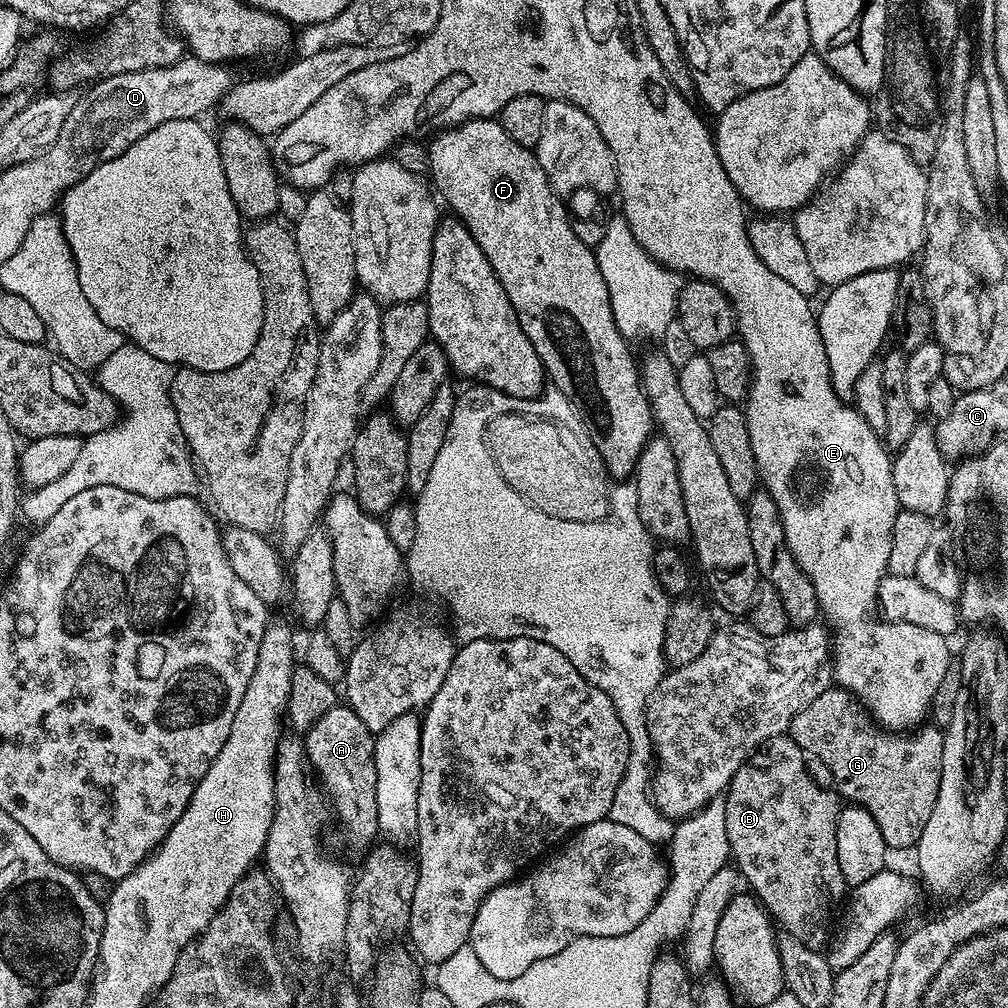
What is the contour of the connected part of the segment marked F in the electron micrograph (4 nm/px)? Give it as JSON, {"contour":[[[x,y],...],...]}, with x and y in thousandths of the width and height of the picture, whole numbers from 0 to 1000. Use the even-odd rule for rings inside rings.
{"contour":[[[495,118],[464,119],[432,132],[428,139],[429,143],[424,144],[428,182],[436,193],[437,190],[440,193],[452,217],[466,228],[470,240],[478,244],[482,260],[490,264],[490,272],[494,280],[498,280],[522,335],[526,335],[530,347],[534,347],[547,384],[569,399],[582,436],[587,436],[600,466],[607,472],[615,472],[611,474],[626,473],[631,467],[631,455],[649,432],[649,418],[635,376],[633,357],[627,354],[624,338],[611,322],[590,249],[569,232],[565,213],[556,199],[559,197],[546,185],[531,150],[514,145],[514,141],[498,129]]]}

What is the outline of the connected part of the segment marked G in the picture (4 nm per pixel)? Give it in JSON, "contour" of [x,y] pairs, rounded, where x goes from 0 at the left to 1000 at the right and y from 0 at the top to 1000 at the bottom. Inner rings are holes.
{"contour":[[[826,681],[812,688],[812,692],[804,696],[804,700],[788,708],[781,729],[785,730],[786,735],[803,751],[811,750],[821,761],[821,766],[829,777],[828,785],[841,798],[849,798],[852,802],[859,803],[863,812],[871,815],[871,823],[875,823],[875,831],[880,835],[882,842],[905,843],[915,831],[915,823],[919,823],[923,808],[927,808],[927,796],[931,796],[935,776],[937,728],[928,720],[917,721],[888,728],[880,724],[870,724],[861,707],[857,705],[857,699],[841,684]]]}

